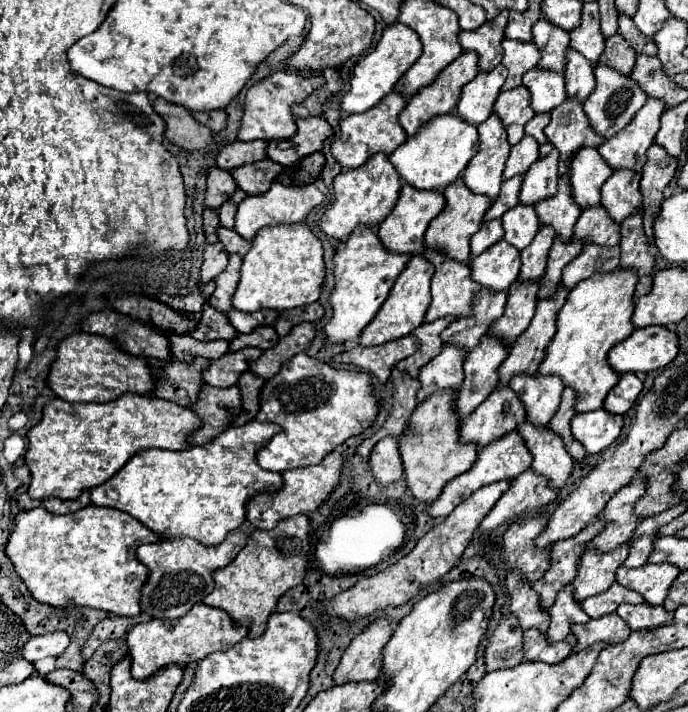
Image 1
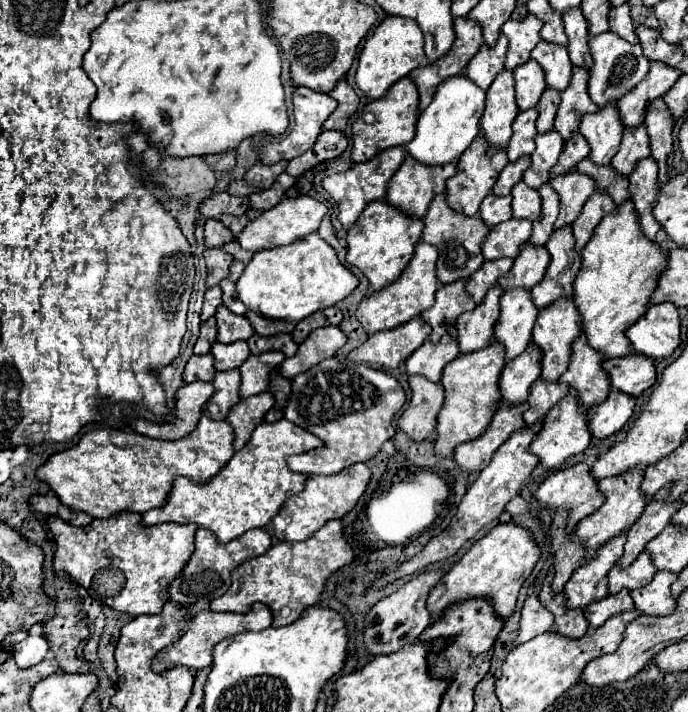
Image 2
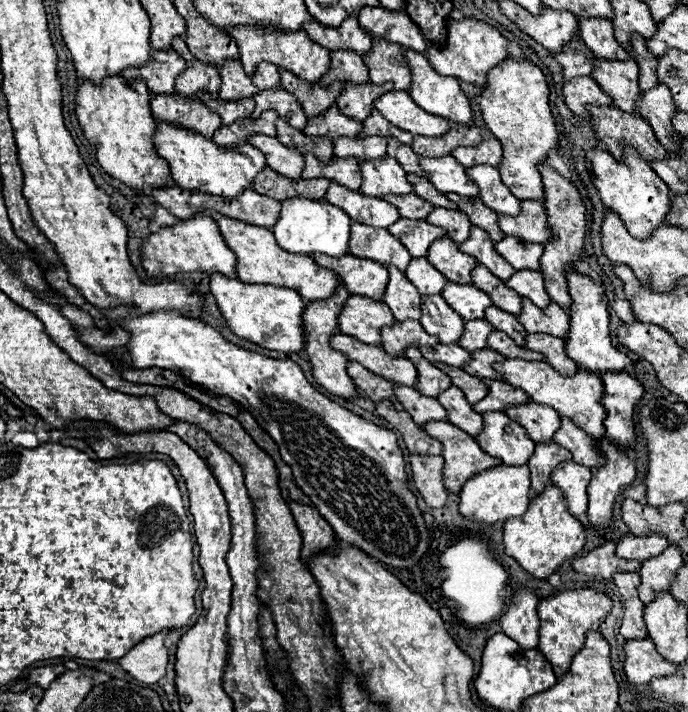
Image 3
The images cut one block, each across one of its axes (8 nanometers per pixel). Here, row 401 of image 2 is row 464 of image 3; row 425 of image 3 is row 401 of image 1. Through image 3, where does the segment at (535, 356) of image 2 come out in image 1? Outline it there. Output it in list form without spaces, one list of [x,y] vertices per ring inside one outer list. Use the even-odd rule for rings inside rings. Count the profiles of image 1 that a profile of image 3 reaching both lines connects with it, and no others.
[[[494,390],[460,426],[460,442],[488,446],[514,432],[522,424],[524,408],[512,390]]]

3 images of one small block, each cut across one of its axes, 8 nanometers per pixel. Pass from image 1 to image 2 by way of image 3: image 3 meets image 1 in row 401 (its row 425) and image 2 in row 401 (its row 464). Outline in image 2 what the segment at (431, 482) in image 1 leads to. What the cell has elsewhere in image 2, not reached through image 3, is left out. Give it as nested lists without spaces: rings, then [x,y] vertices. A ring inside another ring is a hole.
[[[490,342],[488,348],[484,346],[482,350],[460,354],[456,360],[448,362],[440,380],[446,388],[446,400],[442,404],[442,410],[438,412],[438,438],[434,448],[438,456],[452,456],[458,444],[474,440],[486,430],[496,410],[494,406],[500,400],[498,378],[504,364],[504,346],[500,346],[500,342]]]

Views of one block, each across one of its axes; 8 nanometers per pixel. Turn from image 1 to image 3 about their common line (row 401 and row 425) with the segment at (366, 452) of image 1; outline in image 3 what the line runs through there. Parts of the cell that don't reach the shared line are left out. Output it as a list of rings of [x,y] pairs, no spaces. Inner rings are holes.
[[[388,400],[378,402],[376,410],[384,420],[388,420],[394,428],[398,428],[410,454],[418,454],[418,456],[440,456],[442,454],[442,444],[436,438],[428,436],[422,428],[418,428],[412,422],[408,412],[394,410],[394,406]]]

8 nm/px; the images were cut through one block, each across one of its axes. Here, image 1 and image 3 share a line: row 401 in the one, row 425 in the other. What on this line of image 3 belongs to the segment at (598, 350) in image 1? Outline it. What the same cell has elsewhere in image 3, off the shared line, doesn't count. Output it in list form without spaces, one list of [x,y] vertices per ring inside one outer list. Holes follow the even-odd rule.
[[[508,358],[506,362],[498,362],[496,370],[500,374],[504,374],[508,384],[524,390],[532,402],[546,404],[546,406],[554,408],[558,414],[568,416],[578,428],[582,428],[592,438],[604,436],[606,410],[600,404],[600,400],[604,398],[604,384],[594,374],[588,374],[582,370],[582,372],[576,372],[576,376],[572,376],[572,378],[564,378],[556,370],[552,370],[552,366],[548,366],[548,362],[530,362],[530,360],[522,360],[522,358]]]

